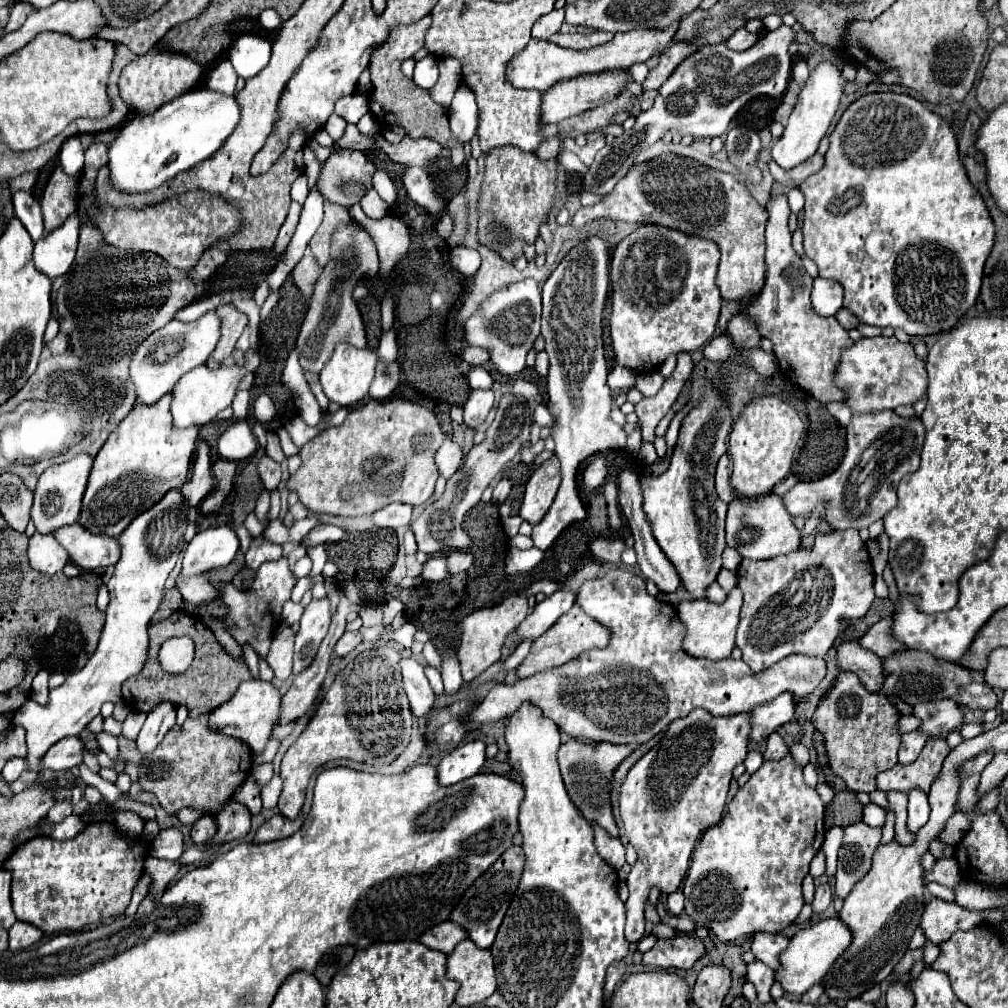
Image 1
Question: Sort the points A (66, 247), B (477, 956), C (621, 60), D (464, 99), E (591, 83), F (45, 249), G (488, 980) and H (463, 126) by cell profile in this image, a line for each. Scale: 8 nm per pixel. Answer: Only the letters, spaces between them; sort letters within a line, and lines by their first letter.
A F
B G
C
D H
E

